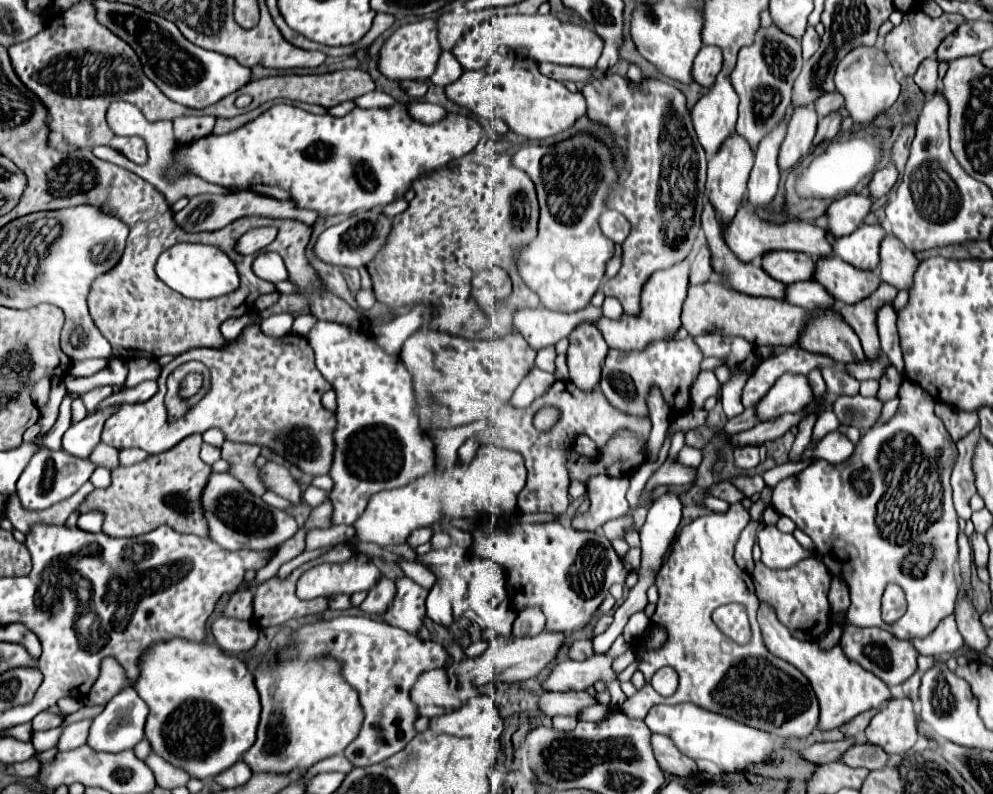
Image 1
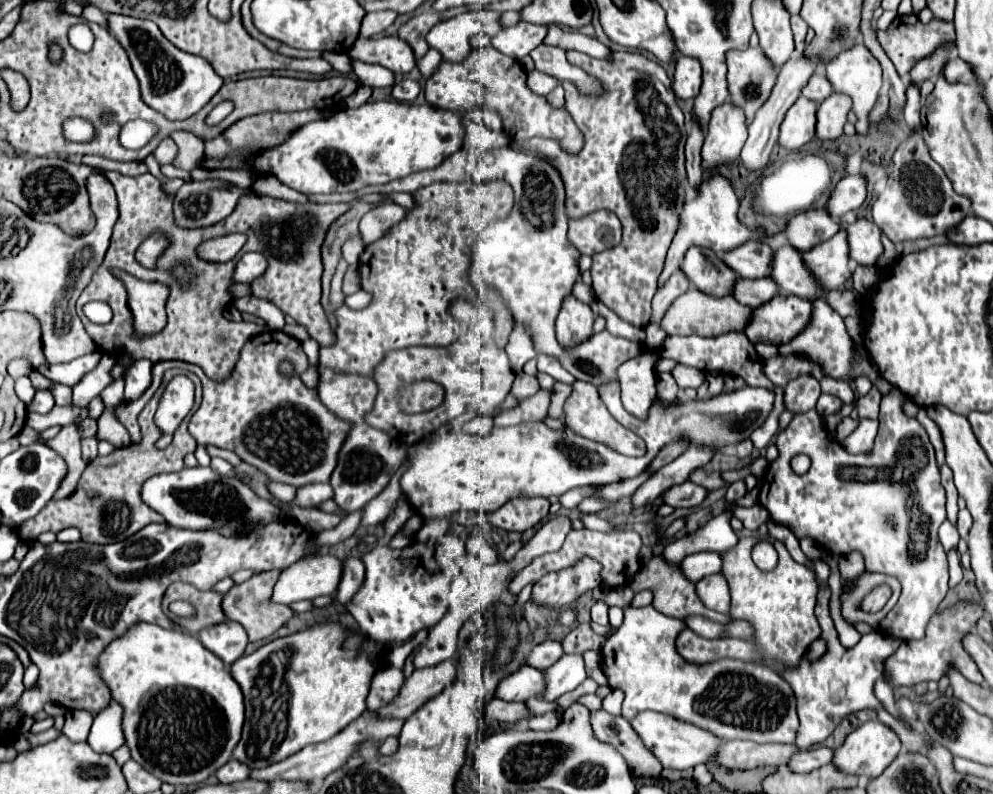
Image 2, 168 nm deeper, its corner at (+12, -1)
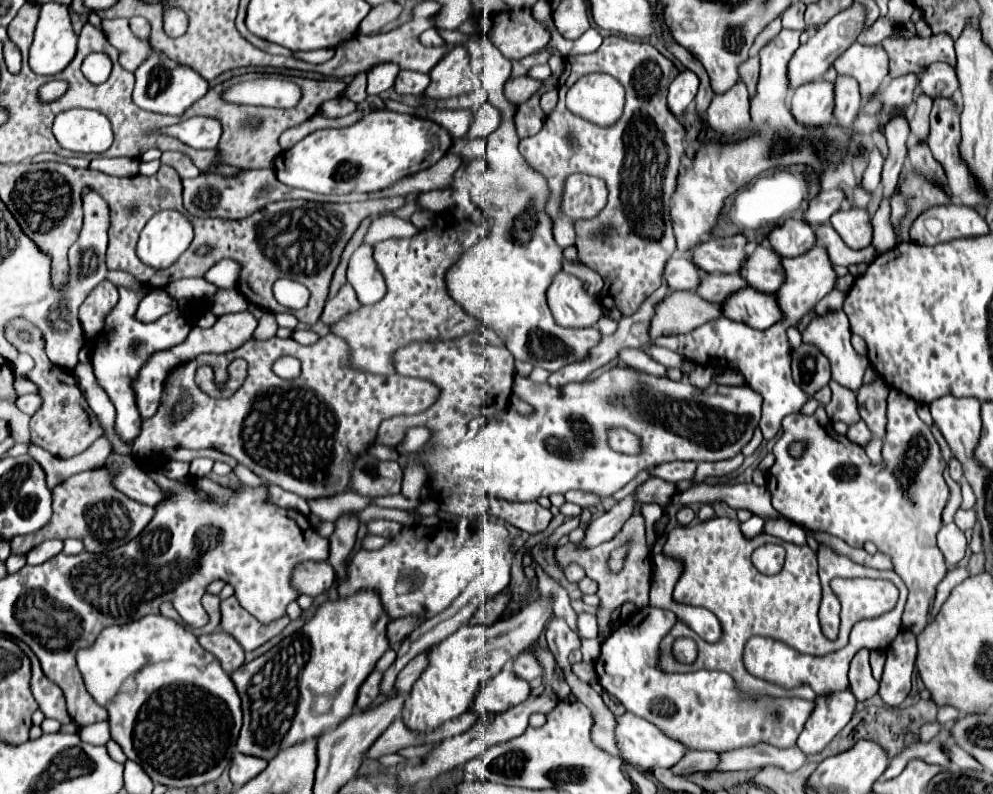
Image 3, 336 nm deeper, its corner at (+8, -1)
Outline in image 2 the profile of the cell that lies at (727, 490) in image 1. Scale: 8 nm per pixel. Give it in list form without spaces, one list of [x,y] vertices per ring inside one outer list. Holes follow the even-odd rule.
[[[684,481],[684,483],[676,485],[676,487],[666,489],[664,495],[662,495],[662,501],[664,501],[666,505],[674,507],[674,509],[676,509],[676,507],[696,507],[696,505],[700,505],[700,503],[704,501],[706,493],[708,493],[708,491],[706,491],[704,487],[694,485],[694,483],[690,483],[690,481]]]

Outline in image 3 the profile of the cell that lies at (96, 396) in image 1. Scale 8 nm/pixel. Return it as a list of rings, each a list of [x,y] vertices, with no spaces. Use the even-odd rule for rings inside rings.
[[[118,287],[118,291],[120,291],[120,301],[112,309],[112,313],[106,317],[106,327],[112,327],[112,335],[108,337],[108,341],[104,341],[92,349],[92,367],[94,367],[94,377],[96,377],[98,385],[106,391],[106,395],[110,397],[110,401],[116,407],[116,431],[120,433],[120,437],[124,441],[132,443],[132,437],[136,437],[136,433],[140,431],[140,413],[138,413],[136,401],[132,397],[130,381],[132,381],[132,377],[136,377],[144,359],[148,359],[152,351],[170,349],[186,339],[186,335],[192,329],[192,317],[187,311],[175,309],[154,323],[140,323],[132,315],[134,315],[142,295],[128,291],[124,287]]]

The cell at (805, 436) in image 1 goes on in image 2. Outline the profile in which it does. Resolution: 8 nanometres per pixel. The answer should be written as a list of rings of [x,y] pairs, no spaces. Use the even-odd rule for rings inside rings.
[[[802,375],[792,379],[786,385],[786,409],[794,411],[794,413],[804,413],[808,409],[812,409],[820,397],[820,383],[818,379],[814,379],[812,375]]]

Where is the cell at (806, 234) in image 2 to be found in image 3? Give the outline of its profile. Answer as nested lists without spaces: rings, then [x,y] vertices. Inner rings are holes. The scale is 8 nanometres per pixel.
[[[786,219],[770,231],[768,239],[782,257],[798,257],[816,245],[816,233],[804,219]]]

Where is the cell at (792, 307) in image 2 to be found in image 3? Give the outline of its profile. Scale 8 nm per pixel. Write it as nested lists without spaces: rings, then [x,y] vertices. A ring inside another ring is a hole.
[[[744,289],[724,303],[724,317],[764,331],[782,321],[784,313],[776,295],[758,293],[756,289]]]

